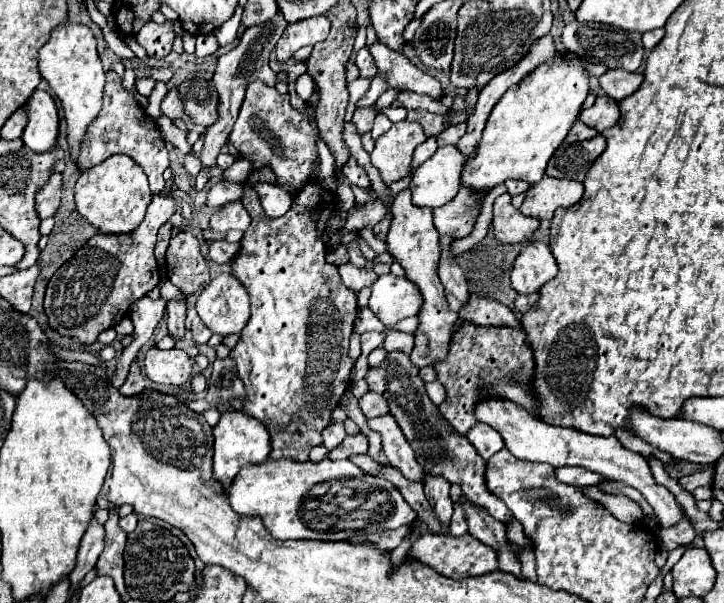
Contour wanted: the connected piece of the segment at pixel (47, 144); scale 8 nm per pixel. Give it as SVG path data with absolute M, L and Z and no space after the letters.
M35 90L27 104L29 122L21 136L25 146L29 146L37 154L53 150L59 138L59 116L53 98L43 90Z

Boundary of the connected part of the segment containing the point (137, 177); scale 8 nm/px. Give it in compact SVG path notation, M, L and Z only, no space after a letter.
M123 154L109 156L101 164L83 170L75 184L75 204L79 214L85 216L99 232L107 234L125 234L135 230L145 216L151 196L147 176L141 166Z

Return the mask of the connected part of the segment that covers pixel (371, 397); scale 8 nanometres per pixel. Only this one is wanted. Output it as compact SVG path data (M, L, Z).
M367 392L359 398L359 408L361 412L367 416L367 418L375 418L379 414L387 414L389 412L389 406L385 402L385 398L381 394L375 394L375 392Z

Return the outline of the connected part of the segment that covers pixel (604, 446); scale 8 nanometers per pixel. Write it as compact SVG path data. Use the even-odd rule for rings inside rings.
M503 400L481 402L479 410L475 412L479 422L493 426L503 436L505 448L511 454L515 454L515 458L527 460L527 462L545 462L545 464L551 464L553 468L581 466L585 470L605 476L607 480L627 484L645 496L661 528L671 528L685 518L685 510L679 506L675 496L665 486L655 482L647 460L641 454L623 448L615 436L591 436L573 428L547 426L547 422L539 422L539 418L535 418L533 414L527 414L527 410L523 410L521 406L515 406L513 402L503 402Z

